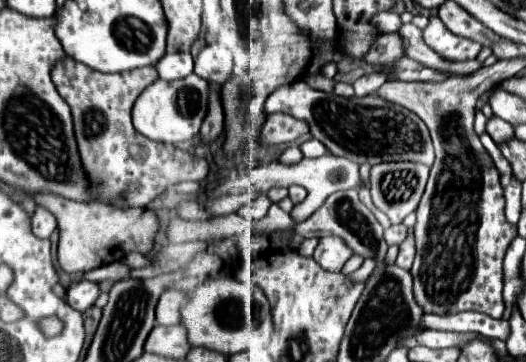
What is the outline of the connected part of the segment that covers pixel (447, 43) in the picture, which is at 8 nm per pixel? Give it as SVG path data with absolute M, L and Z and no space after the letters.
M430 19L430 25L424 29L424 41L436 49L436 53L448 57L450 61L468 61L468 59L476 59L482 45L472 41L472 39L464 39L464 37L456 37L454 33L450 33L444 23L440 19Z

